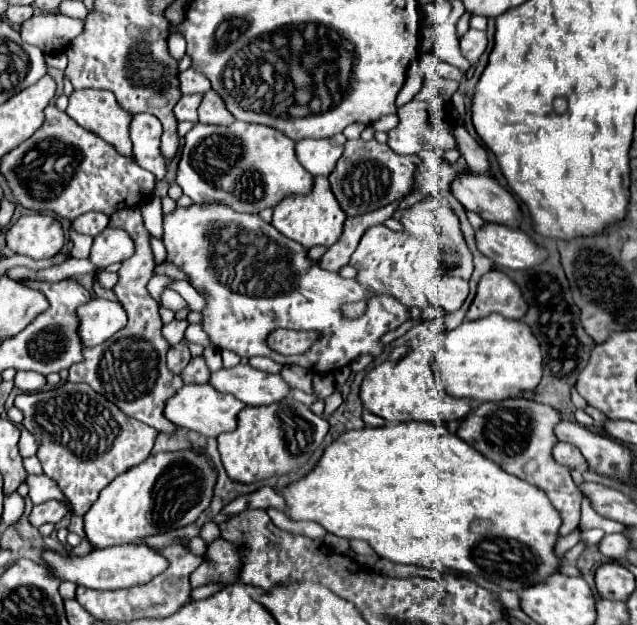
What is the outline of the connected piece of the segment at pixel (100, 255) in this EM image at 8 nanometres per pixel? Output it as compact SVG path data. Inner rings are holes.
M106 227L98 237L94 237L94 245L90 251L90 261L96 267L108 267L112 263L122 263L134 251L132 239L120 229Z

